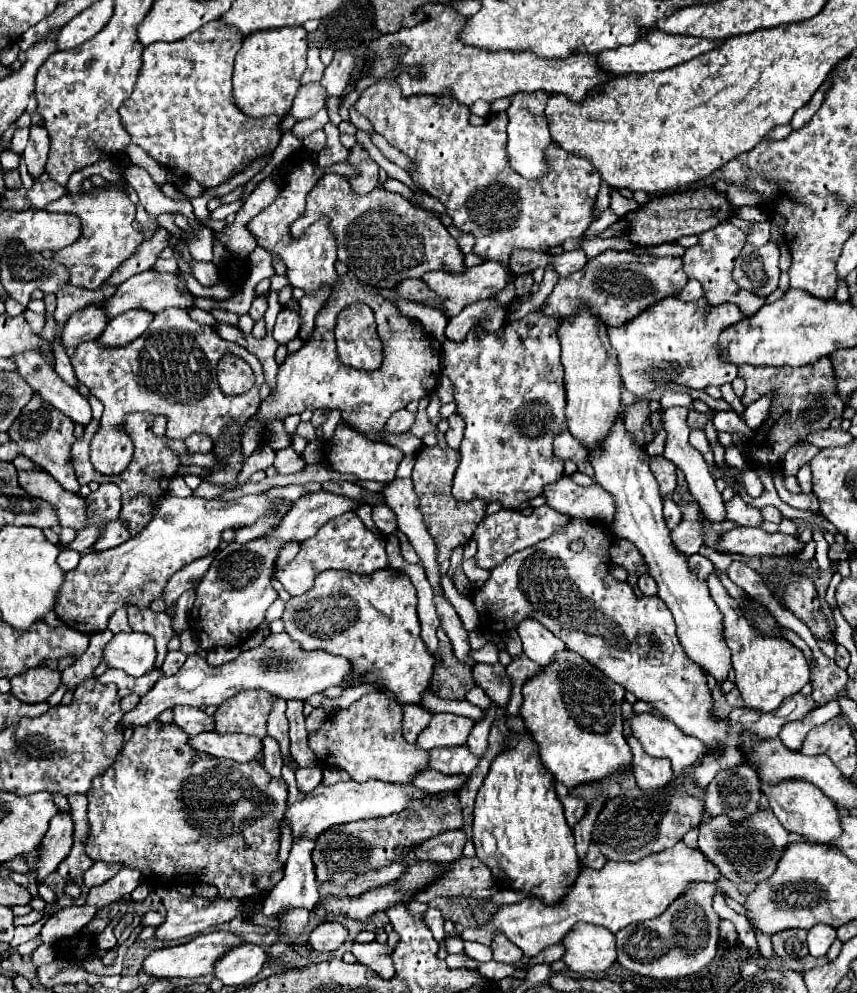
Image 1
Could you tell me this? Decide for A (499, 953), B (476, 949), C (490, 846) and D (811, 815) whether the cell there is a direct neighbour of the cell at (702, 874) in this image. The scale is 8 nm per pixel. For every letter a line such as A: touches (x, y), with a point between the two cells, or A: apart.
A: touches (510, 942)
B: touches (477, 942)
C: touches (562, 899)
D: apart

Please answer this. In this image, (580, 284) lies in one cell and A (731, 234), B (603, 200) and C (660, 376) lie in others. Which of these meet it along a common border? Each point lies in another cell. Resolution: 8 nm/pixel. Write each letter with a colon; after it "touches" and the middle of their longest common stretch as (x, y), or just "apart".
A: touches (683, 269)
B: apart
C: touches (640, 314)

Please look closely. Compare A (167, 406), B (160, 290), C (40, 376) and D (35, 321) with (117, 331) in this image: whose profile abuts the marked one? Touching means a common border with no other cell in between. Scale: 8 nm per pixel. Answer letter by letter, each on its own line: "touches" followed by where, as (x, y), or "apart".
A: touches (129, 342)
B: touches (132, 309)
C: apart
D: apart

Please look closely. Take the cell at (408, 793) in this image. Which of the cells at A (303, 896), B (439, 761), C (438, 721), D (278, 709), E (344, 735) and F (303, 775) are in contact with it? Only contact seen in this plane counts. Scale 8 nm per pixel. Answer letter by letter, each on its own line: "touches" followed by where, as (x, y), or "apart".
A: touches (306, 836)
B: apart
C: apart
D: touches (290, 764)
E: touches (381, 780)
F: touches (298, 787)

